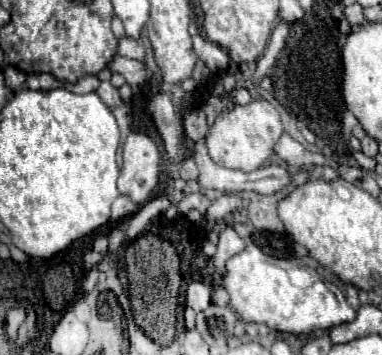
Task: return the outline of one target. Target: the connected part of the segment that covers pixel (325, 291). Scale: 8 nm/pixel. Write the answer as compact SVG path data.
M247 244L243 252L231 256L225 264L227 272L223 274L221 284L229 292L229 306L239 314L239 318L243 322L261 322L273 330L291 332L291 334L309 334L313 330L329 330L343 322L355 320L355 310L347 304L343 292L331 282L315 280L315 278L319 278L318 266L314 266L318 263L310 256L306 256L306 260L310 264L304 266L299 264L294 256L277 258L261 252L261 248L257 244Z

